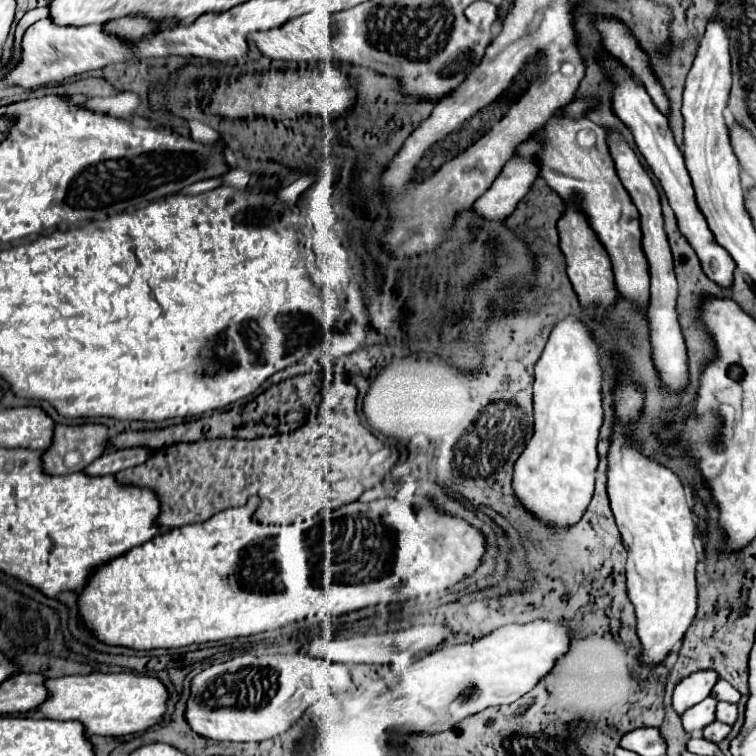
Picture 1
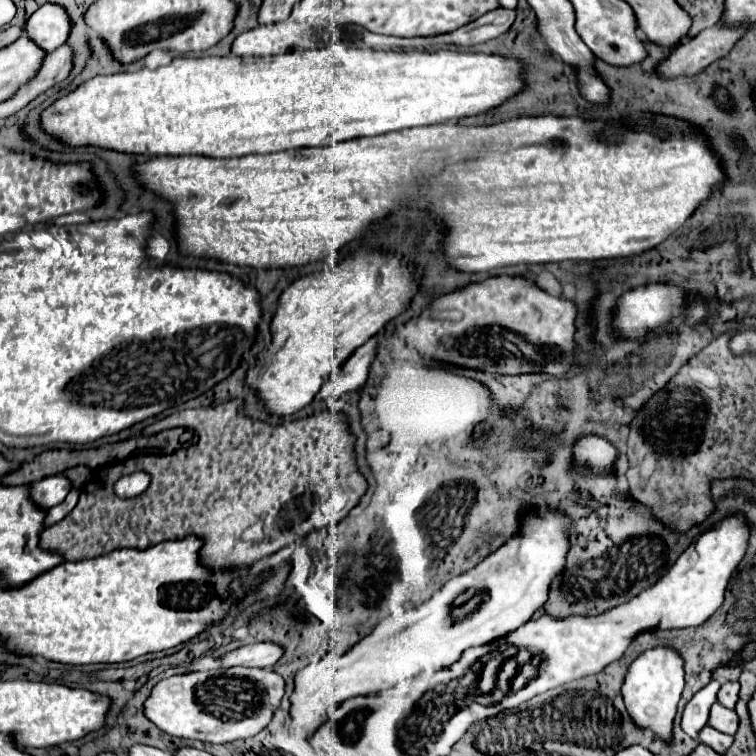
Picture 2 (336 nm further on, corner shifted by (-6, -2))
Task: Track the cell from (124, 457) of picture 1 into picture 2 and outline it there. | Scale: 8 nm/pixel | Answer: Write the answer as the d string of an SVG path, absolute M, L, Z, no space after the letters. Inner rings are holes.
M54 475L54 477L44 477L36 483L30 485L30 499L36 507L48 511L54 505L62 503L62 499L70 491L70 481L64 475Z

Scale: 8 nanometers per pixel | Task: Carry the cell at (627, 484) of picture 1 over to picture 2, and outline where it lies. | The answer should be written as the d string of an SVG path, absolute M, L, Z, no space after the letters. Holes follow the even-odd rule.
M656 647L656 649L644 651L630 665L624 685L622 685L622 697L624 697L626 711L636 727L654 733L664 743L670 743L672 741L672 721L676 715L682 689L684 689L684 661L670 647L666 649Z

